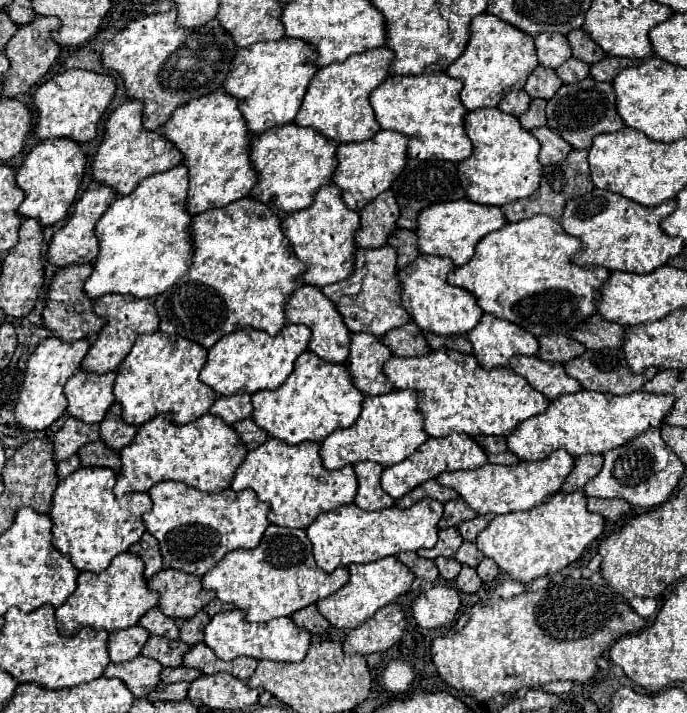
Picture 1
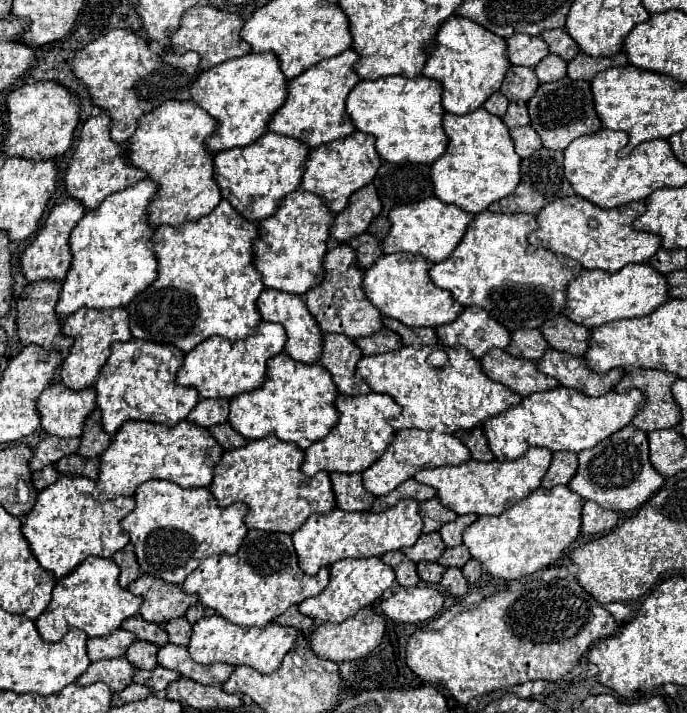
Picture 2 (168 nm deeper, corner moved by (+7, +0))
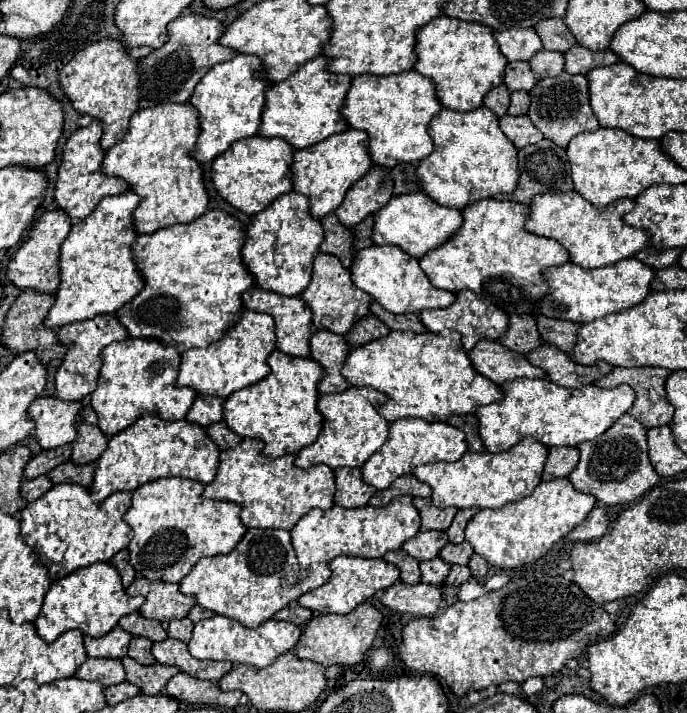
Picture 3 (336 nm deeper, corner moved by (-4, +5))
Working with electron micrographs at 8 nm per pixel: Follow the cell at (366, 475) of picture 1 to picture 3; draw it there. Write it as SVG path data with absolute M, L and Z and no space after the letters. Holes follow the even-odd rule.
M336 468L334 470L334 480L336 480L336 494L334 494L334 504L342 508L358 508L366 506L376 488L368 486L362 480L360 468Z

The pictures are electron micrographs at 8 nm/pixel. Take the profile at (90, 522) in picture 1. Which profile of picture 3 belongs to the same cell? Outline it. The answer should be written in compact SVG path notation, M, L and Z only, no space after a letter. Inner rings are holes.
M56 484L22 510L20 536L48 566L50 578L60 580L94 562L106 562L128 546L132 530L124 522L124 514L130 508L130 498L128 492L116 492L98 502L78 484Z

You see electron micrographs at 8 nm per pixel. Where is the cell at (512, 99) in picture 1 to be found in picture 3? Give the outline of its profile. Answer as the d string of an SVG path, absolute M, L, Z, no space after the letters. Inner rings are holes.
M504 84L492 88L486 96L484 96L484 106L490 108L496 116L504 116L508 112L510 106L510 92Z

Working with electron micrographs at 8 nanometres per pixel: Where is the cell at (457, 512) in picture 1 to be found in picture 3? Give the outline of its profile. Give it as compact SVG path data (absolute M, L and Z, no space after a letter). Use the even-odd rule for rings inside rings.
M414 498L414 506L420 512L420 530L446 530L458 512L456 508L436 508L430 498Z

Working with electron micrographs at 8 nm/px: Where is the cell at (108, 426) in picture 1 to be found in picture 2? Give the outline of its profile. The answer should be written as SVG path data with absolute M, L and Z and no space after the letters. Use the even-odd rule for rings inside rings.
M95 409L85 421L79 455L83 455L83 457L99 457L103 453L103 449L109 447L109 441L111 441L111 435L105 433L103 425L101 425L101 411Z

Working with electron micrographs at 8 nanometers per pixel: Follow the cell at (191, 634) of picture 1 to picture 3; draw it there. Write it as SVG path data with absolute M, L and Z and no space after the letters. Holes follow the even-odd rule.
M180 618L180 620L170 620L166 632L170 638L176 638L176 640L182 640L184 644L190 642L192 638L192 622L188 618Z

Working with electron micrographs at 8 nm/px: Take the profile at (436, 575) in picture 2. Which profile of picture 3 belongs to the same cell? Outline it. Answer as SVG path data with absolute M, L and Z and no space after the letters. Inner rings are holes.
M432 558L426 562L420 562L420 572L422 572L422 582L440 586L450 572L450 564L440 558Z

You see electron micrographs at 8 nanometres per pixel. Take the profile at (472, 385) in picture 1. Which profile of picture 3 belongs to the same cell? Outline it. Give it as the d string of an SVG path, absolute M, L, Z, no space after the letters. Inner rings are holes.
M390 332L370 344L352 348L342 374L350 380L350 386L370 386L388 396L388 402L378 406L388 422L408 416L446 420L452 414L472 414L478 406L502 398L500 386L474 370L460 346L458 332Z

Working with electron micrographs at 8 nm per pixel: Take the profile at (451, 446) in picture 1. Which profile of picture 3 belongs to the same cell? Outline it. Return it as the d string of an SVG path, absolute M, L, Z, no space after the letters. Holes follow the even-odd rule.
M402 418L388 426L388 438L380 446L378 452L370 456L370 460L362 466L362 478L366 484L384 490L388 488L398 476L410 474L416 466L430 464L430 462L456 462L468 450L466 436L462 430L446 424L446 422L426 422L420 418Z

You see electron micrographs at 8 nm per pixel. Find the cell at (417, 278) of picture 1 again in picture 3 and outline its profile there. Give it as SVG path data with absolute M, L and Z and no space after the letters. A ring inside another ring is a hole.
M368 246L354 256L350 266L350 276L354 286L362 288L366 294L372 296L374 302L384 306L388 312L406 314L406 312L422 312L428 308L446 308L456 300L456 294L438 290L430 284L424 272L418 266L416 258L410 258L396 246Z

